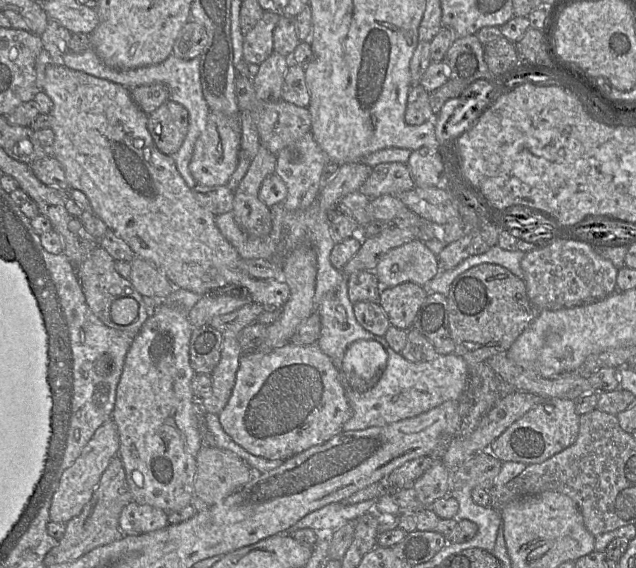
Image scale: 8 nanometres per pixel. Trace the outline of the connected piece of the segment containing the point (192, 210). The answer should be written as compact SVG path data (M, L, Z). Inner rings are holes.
M53 62L53 64L46 69L44 92L52 101L52 111L49 116L50 129L54 133L54 142L49 152L63 167L70 190L79 190L86 195L93 213L99 217L111 231L122 238L131 247L137 258L147 260L156 266L166 275L175 288L185 289L203 297L205 294L211 294L215 290L220 290L228 286L237 286L249 296L252 303L261 304L263 306L283 307L290 297L290 288L287 283L284 280L255 279L242 269L242 262L244 259L239 256L236 249L222 235L216 224L216 217L207 211L194 197L192 189L180 175L173 158L163 154L155 146L147 128L148 115L133 101L129 89L106 79L71 70L61 62Z

